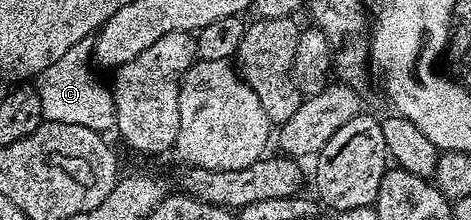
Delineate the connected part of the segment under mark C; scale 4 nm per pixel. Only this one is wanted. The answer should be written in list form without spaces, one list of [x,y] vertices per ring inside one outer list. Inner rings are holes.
[[[84,40],[83,42],[79,42],[75,46],[71,46],[71,50],[67,50],[67,54],[63,54],[63,58],[59,58],[59,62],[51,62],[51,66],[47,66],[47,70],[43,70],[35,77],[35,87],[37,93],[39,94],[39,106],[43,106],[43,114],[45,115],[45,120],[50,120],[51,122],[71,122],[75,126],[87,126],[91,130],[95,130],[96,132],[102,134],[109,134],[116,129],[117,119],[115,118],[115,102],[113,101],[112,91],[108,87],[105,88],[103,85],[97,81],[97,76],[95,73],[89,69],[89,60],[91,64],[91,57],[93,56],[93,46],[89,40]]]

